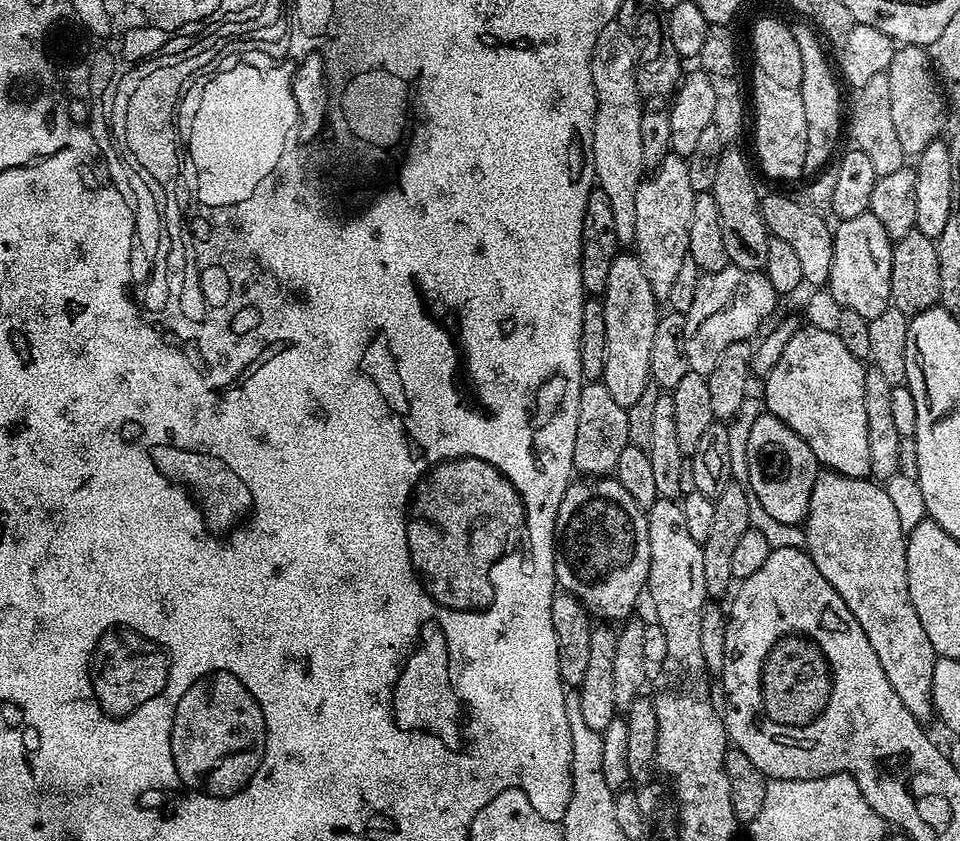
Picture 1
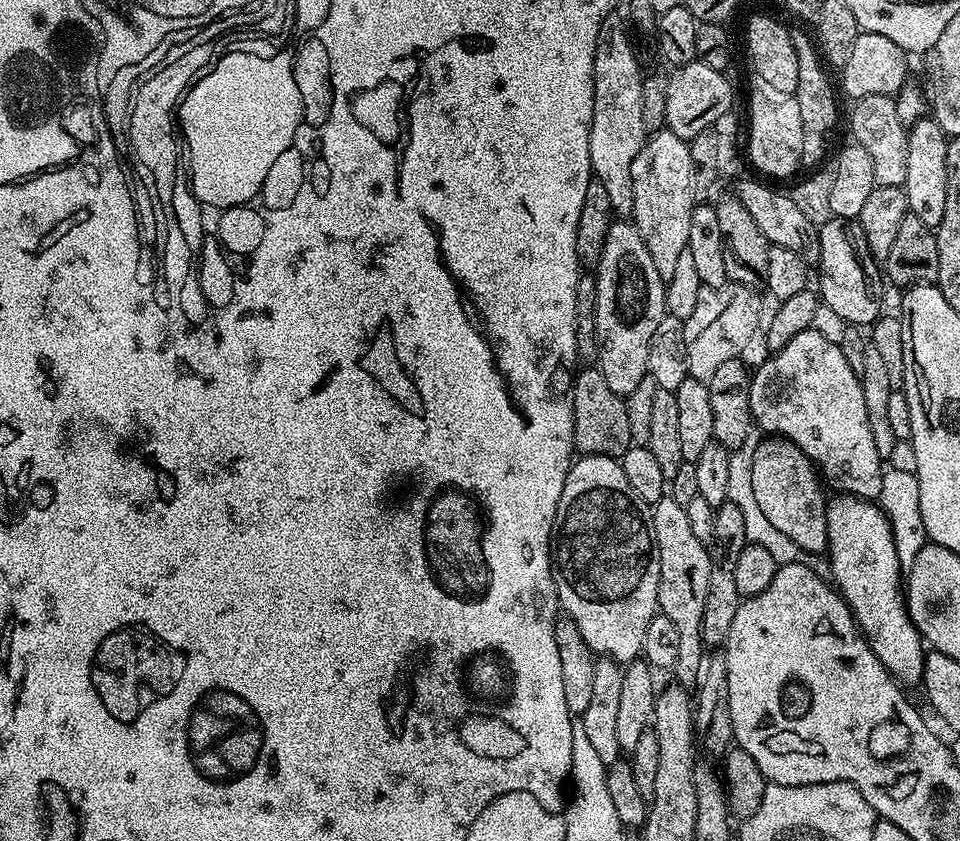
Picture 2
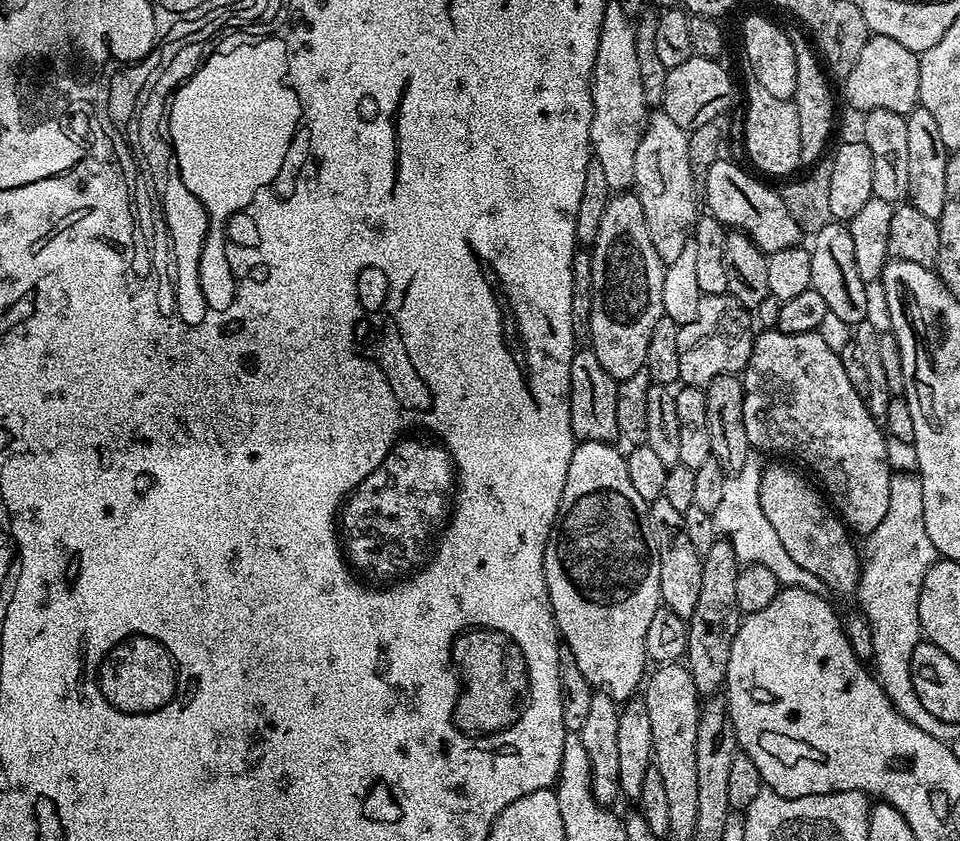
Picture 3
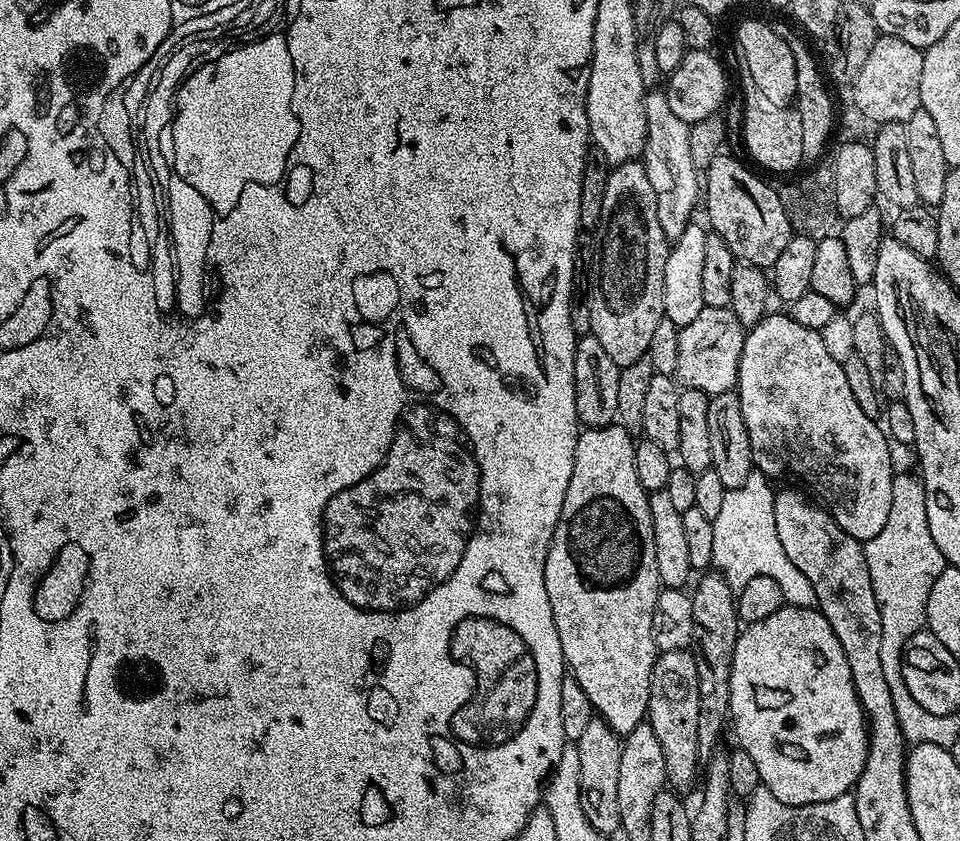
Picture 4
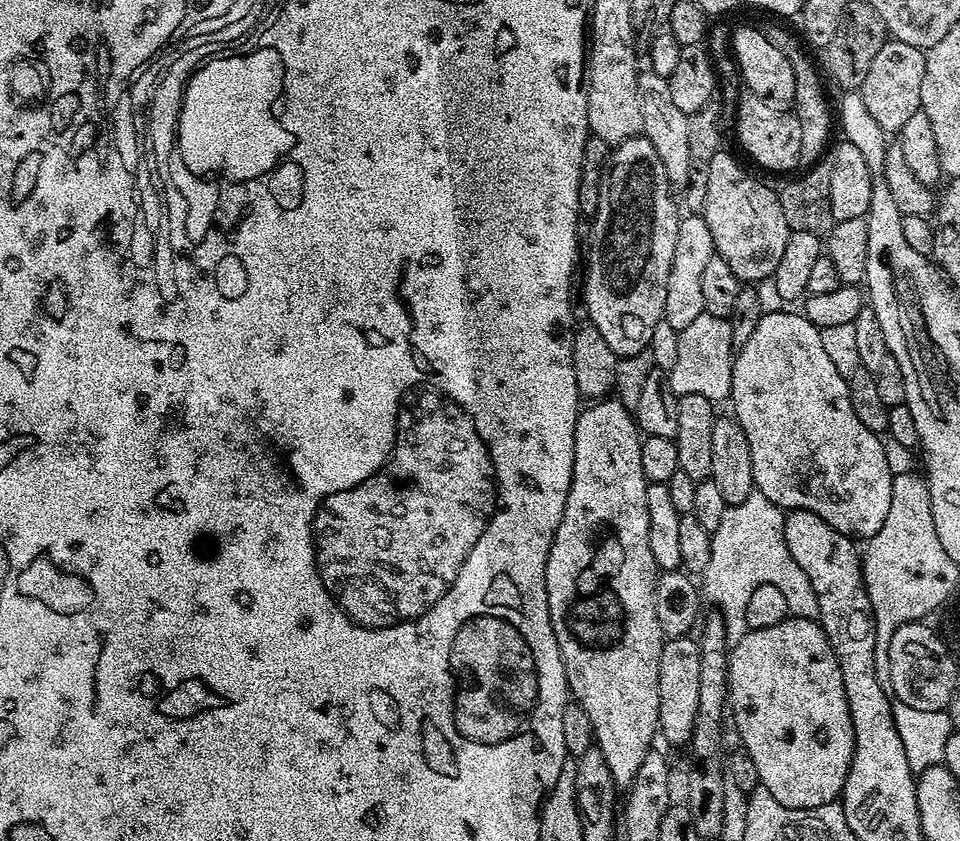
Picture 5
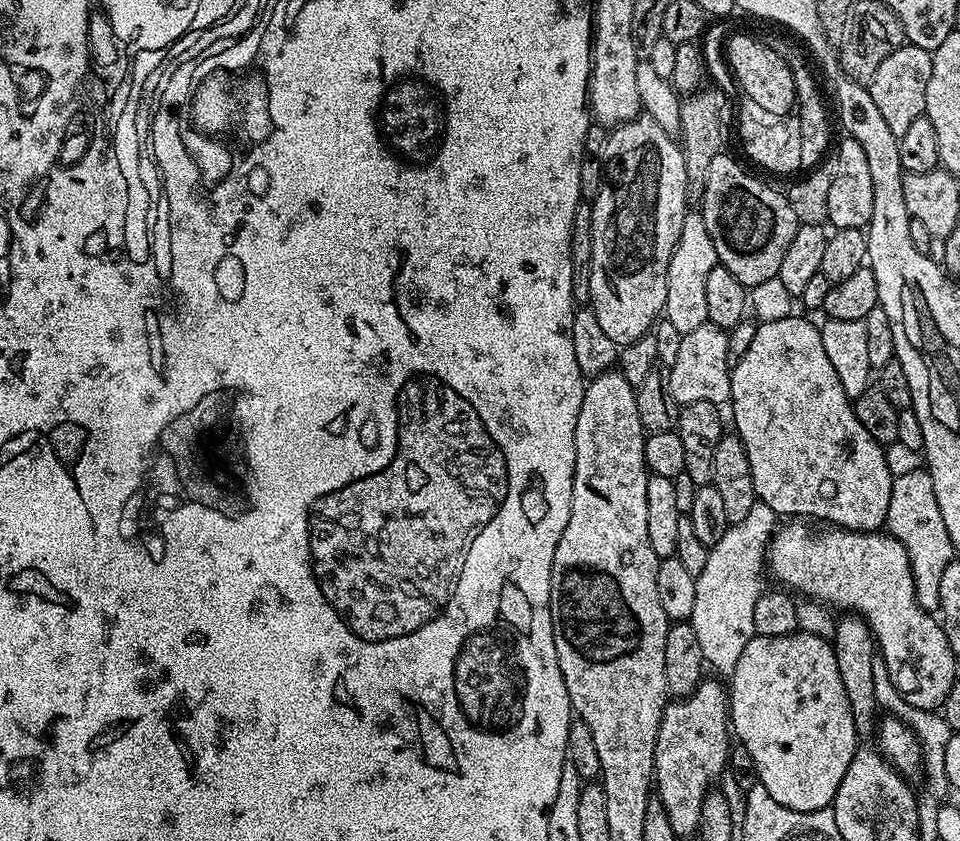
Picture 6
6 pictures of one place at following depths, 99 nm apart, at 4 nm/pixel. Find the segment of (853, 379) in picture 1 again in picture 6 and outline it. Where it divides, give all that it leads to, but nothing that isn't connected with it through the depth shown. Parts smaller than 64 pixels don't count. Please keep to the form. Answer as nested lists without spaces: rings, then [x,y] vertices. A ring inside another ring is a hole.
[[[793,314],[786,318],[778,318],[778,322],[766,322],[756,329],[750,347],[737,364],[732,365],[732,420],[736,423],[735,435],[740,437],[746,446],[746,458],[750,458],[750,474],[754,478],[754,490],[756,499],[770,506],[780,518],[807,518],[809,521],[824,520],[825,525],[838,528],[847,528],[850,532],[874,532],[885,527],[888,519],[888,507],[890,506],[890,490],[894,477],[886,466],[884,448],[870,434],[866,434],[866,426],[858,422],[853,401],[842,390],[842,382],[838,382],[838,373],[830,363],[830,357],[826,355],[826,349],[822,346],[822,334],[819,327],[808,320],[803,320],[799,314]]]

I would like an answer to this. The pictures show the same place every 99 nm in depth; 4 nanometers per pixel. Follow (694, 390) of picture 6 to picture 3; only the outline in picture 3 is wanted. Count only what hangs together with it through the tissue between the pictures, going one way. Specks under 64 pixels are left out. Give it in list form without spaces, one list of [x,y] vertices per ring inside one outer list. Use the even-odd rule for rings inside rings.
[[[701,295],[698,314],[694,322],[680,325],[678,334],[679,383],[694,388],[707,388],[714,378],[722,374],[740,374],[748,364],[752,353],[752,320],[749,309],[742,306],[730,295]]]

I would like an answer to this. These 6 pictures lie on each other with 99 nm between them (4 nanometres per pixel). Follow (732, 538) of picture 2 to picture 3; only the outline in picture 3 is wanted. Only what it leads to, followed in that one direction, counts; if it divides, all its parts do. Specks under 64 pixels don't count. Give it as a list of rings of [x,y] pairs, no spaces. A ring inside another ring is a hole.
[[[717,538],[714,546],[706,550],[703,556],[702,590],[698,593],[698,606],[694,606],[694,614],[687,617],[688,648],[686,667],[694,678],[694,686],[701,697],[711,698],[725,687],[728,678],[728,663],[730,662],[730,646],[734,646],[734,634],[738,634],[742,613],[737,601],[737,579],[742,567],[737,558],[734,546],[727,538]]]

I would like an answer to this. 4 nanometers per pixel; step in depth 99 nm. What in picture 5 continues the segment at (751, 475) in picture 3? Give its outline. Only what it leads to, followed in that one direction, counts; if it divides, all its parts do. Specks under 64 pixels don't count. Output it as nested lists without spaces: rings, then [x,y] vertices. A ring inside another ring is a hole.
[[[754,490],[744,503],[728,506],[721,525],[712,533],[710,566],[702,573],[702,596],[723,618],[729,645],[736,644],[749,632],[746,606],[754,590],[767,583],[776,586],[786,598],[791,615],[807,620],[816,620],[820,615],[810,578],[806,578],[802,566],[790,558],[785,540],[785,515],[783,509]]]

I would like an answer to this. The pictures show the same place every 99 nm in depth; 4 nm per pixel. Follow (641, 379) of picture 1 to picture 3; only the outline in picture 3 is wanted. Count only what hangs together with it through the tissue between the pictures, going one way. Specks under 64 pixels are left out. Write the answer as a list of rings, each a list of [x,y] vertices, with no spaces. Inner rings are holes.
[[[624,190],[609,199],[602,214],[602,226],[598,226],[598,238],[590,246],[590,251],[593,266],[590,347],[594,354],[598,354],[598,362],[602,362],[606,374],[619,382],[645,368],[654,322],[665,316],[662,278],[666,266],[658,258],[654,242],[650,242],[646,214],[642,214],[642,202],[635,191]]]

